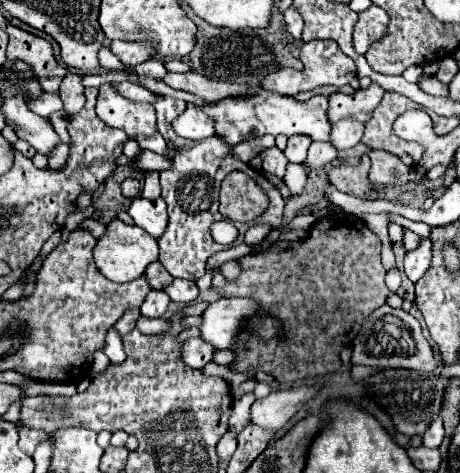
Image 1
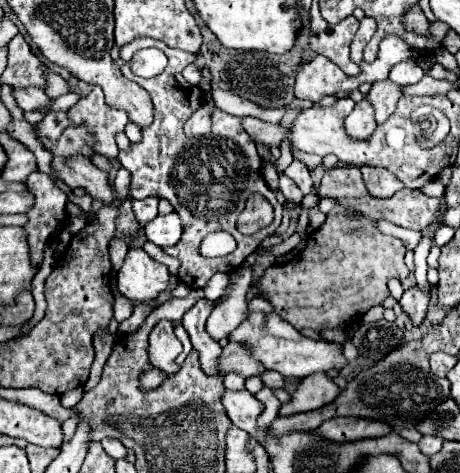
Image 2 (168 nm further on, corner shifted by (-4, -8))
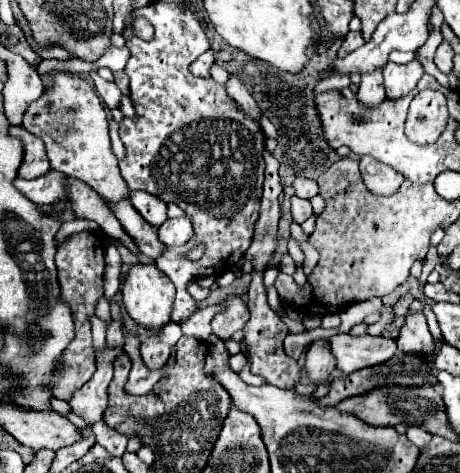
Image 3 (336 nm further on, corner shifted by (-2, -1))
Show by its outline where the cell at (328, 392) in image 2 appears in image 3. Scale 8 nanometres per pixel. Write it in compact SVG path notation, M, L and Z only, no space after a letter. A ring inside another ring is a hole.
M326 339L322 341L314 341L310 345L310 349L306 351L306 373L308 373L308 379L314 383L314 385L320 385L320 383L326 383L330 373L334 371L336 367L336 361L330 353L330 347L326 345Z

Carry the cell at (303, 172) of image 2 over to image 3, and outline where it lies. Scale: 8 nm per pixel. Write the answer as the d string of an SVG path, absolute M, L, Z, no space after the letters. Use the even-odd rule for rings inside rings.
M296 177L294 189L296 189L296 195L298 195L298 197L304 197L304 199L310 199L310 197L314 197L314 195L318 193L316 181L306 179L306 177Z

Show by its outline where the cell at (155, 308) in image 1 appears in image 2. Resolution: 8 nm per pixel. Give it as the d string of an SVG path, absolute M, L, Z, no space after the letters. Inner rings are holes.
M160 320L150 334L150 346L148 346L150 364L164 370L166 374L176 374L180 366L174 360L180 350L182 344L174 336L174 324L170 320Z

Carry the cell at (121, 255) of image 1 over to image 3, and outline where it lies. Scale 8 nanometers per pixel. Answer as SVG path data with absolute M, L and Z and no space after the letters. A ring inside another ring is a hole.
M144 263L132 265L130 271L124 275L122 295L124 295L124 307L136 323L160 329L162 325L166 325L170 321L170 311L172 311L172 301L174 301L174 285L156 265L144 265Z

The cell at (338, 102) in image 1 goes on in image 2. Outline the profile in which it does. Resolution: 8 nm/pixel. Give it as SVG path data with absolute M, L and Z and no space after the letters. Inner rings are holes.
M392 80L376 82L366 98L374 104L374 108L376 108L376 122L380 124L396 110L398 100L402 98L402 88L398 84L394 84Z

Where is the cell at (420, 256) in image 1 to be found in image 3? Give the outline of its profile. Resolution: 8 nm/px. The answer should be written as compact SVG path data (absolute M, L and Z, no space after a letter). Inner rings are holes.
M406 313L404 325L400 329L400 337L396 339L398 349L406 353L426 353L426 357L434 357L434 339L428 331L426 317L422 313Z

